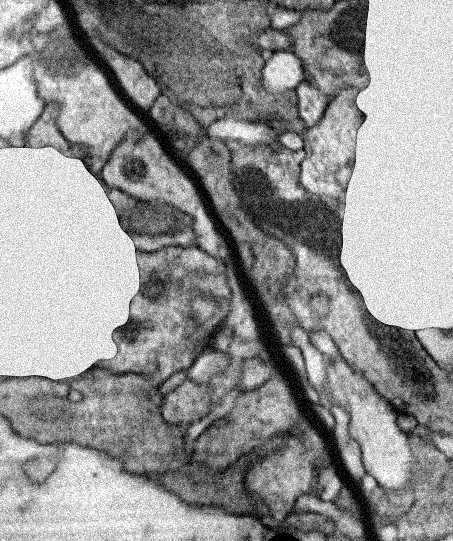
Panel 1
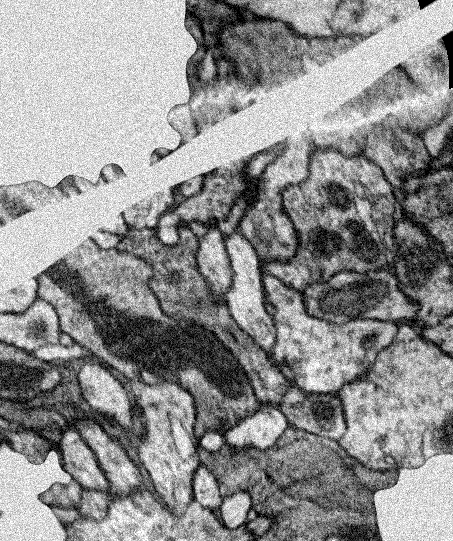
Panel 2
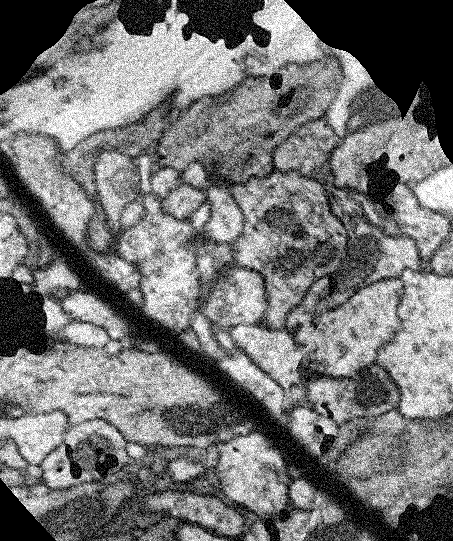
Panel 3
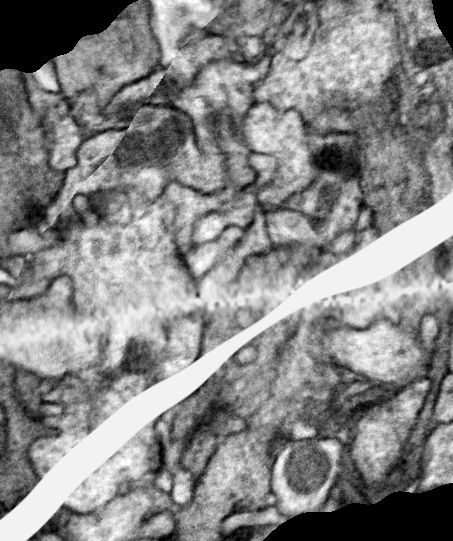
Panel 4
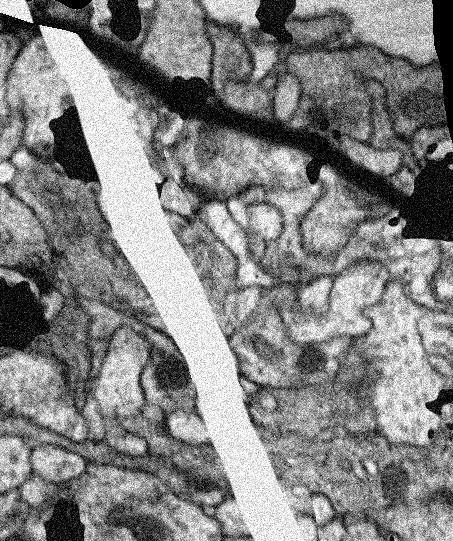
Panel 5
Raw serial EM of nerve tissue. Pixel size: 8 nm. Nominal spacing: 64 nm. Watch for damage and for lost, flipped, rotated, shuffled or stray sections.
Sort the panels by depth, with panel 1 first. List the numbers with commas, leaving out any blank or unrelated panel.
1, 2, 3, 4, 5

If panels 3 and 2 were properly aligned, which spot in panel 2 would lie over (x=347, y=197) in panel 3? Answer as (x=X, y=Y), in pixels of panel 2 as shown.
(x=416, y=220)

